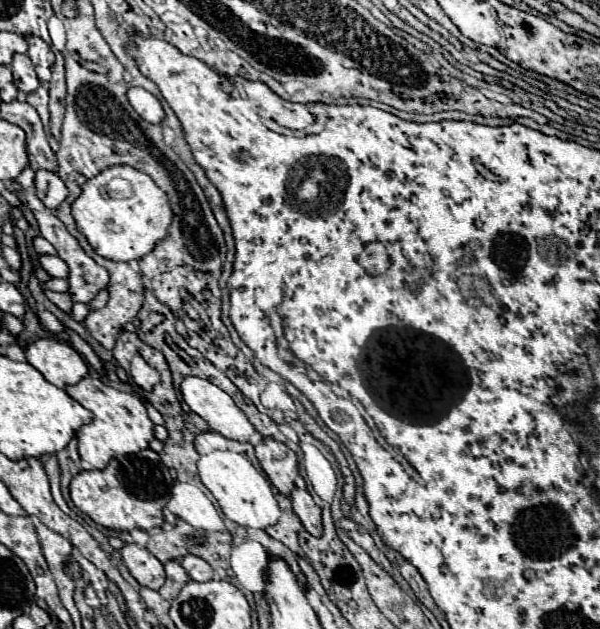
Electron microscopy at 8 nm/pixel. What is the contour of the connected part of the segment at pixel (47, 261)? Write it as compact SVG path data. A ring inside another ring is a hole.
M39 256L39 262L41 262L41 268L51 276L51 278L63 278L67 280L69 278L69 266L65 266L65 260L59 258L59 256Z

